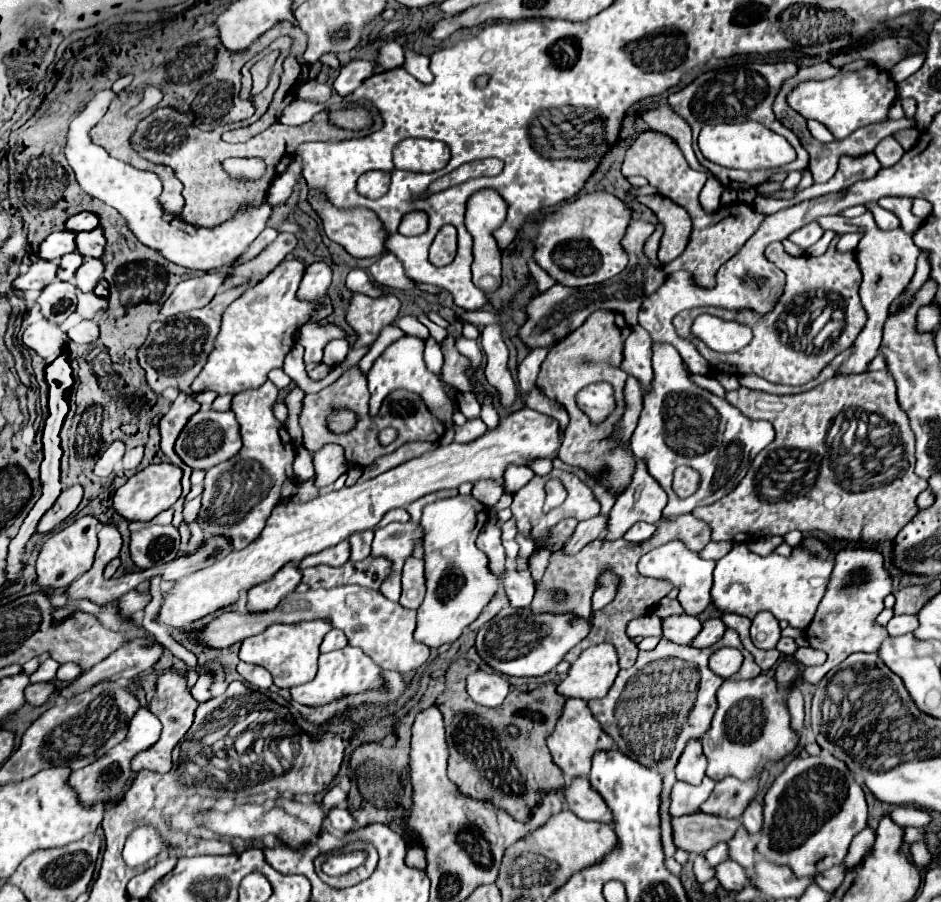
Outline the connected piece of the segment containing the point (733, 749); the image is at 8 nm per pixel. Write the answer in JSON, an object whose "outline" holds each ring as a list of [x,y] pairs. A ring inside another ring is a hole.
{"outline":[[[760,674],[744,682],[724,680],[724,684],[718,688],[718,710],[714,714],[712,726],[702,736],[704,754],[708,758],[708,778],[716,782],[728,776],[750,780],[770,762],[778,762],[794,752],[798,744],[800,734],[790,726],[786,696],[774,678]]]}

